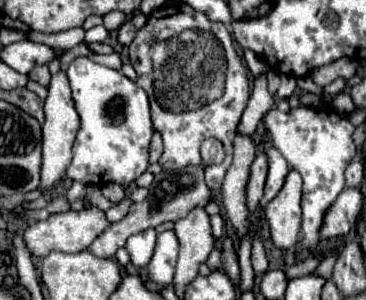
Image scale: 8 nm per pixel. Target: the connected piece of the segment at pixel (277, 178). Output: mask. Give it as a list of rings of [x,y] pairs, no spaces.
[[[262,142],[262,150],[266,152],[266,158],[268,158],[268,178],[266,178],[264,198],[262,198],[260,206],[266,206],[280,192],[280,188],[284,184],[284,178],[288,174],[288,162],[276,150],[276,146],[272,146],[272,142]]]

